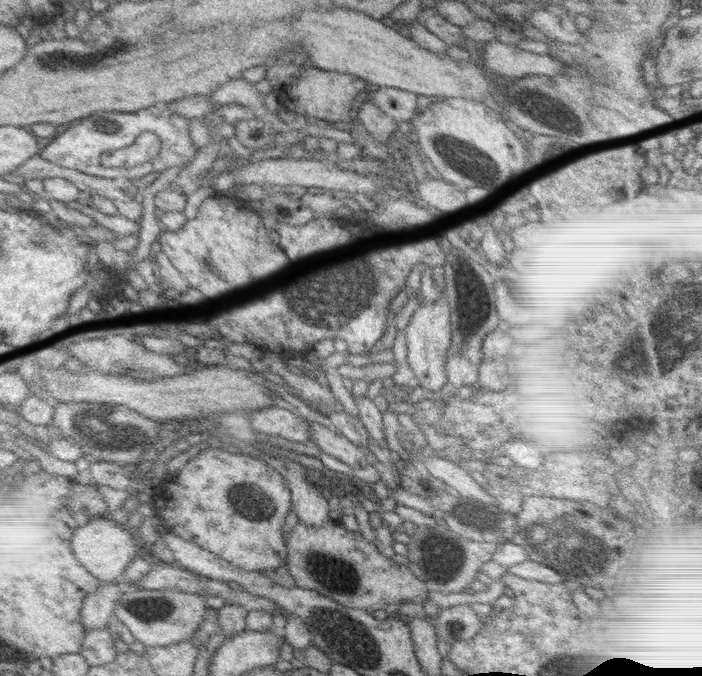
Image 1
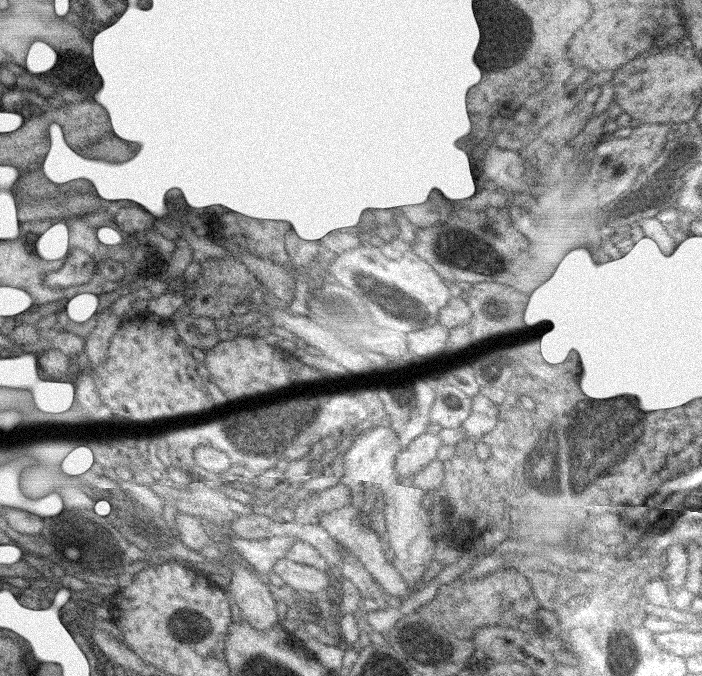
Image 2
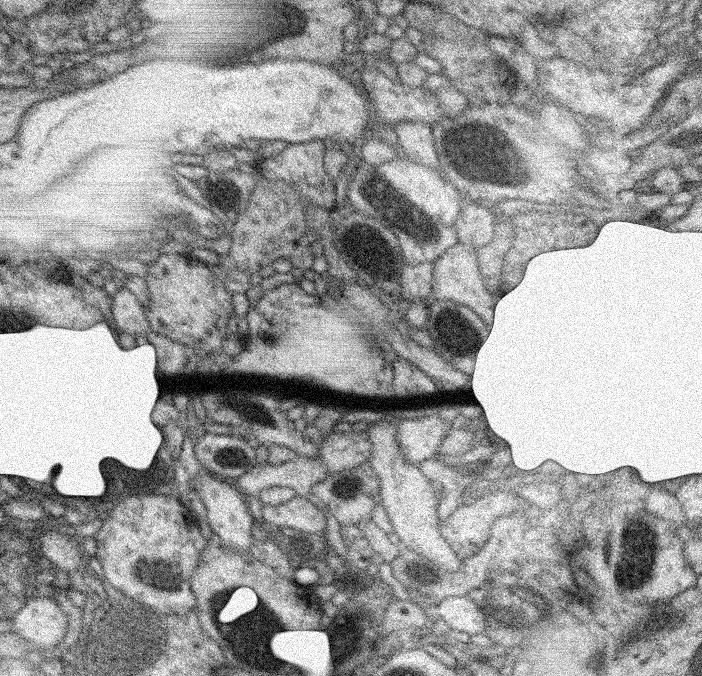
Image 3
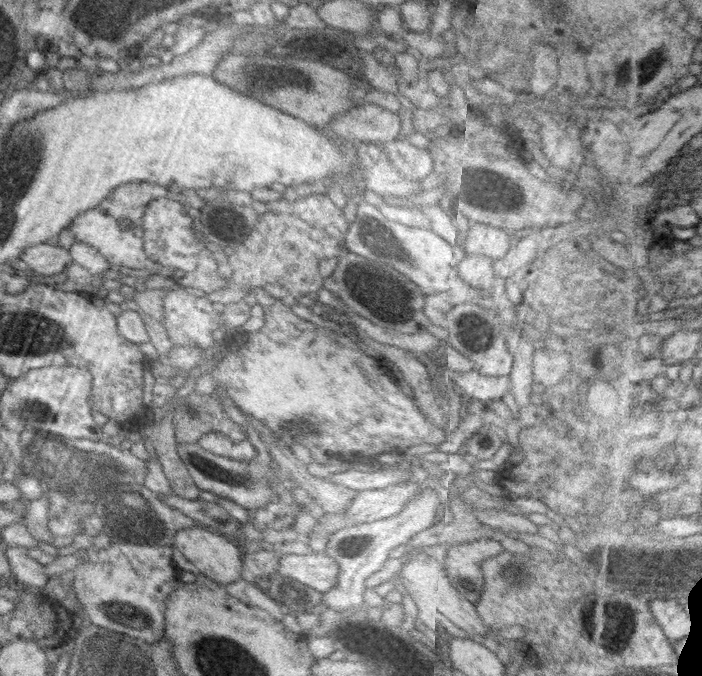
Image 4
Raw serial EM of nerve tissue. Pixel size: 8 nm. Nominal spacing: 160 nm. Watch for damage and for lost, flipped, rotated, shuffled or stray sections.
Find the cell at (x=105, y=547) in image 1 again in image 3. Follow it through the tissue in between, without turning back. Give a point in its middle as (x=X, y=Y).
(x=40, y=622)

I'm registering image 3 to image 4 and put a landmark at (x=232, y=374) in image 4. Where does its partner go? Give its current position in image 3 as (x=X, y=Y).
(x=234, y=360)

